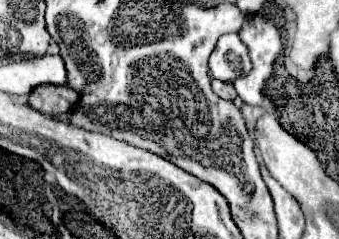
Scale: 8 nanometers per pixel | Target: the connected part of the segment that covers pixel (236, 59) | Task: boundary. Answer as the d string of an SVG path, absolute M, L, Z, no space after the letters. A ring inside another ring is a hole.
M228 33L218 39L218 45L210 55L208 67L214 79L228 81L228 83L250 73L252 63L248 57L248 49L240 41L238 33Z

